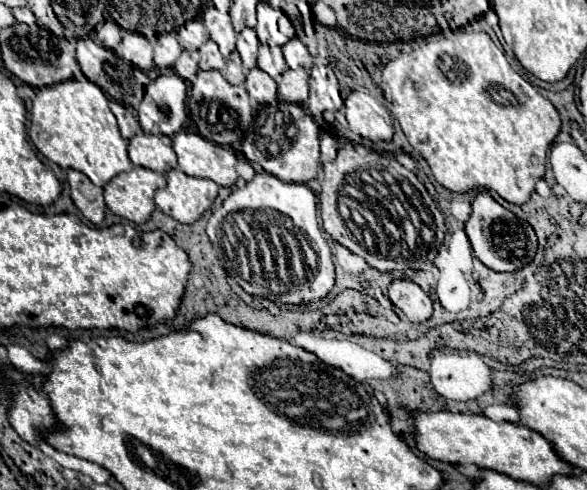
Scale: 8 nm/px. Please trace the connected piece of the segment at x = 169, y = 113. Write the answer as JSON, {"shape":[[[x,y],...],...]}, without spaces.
{"shape":[[[176,73],[158,75],[145,87],[148,99],[158,107],[158,129],[162,135],[172,137],[186,121],[186,83]]]}

